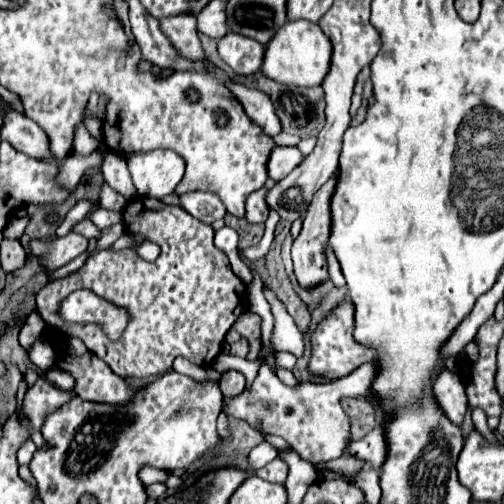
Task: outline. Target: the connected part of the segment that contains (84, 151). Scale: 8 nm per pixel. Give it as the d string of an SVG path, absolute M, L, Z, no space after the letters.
M78 124L76 126L76 136L74 136L74 146L72 146L72 152L74 154L80 154L80 156L90 156L94 150L98 148L98 140L94 140L88 130Z

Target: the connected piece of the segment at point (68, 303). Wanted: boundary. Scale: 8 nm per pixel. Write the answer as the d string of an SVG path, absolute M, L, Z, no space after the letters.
M78 290L64 298L58 306L58 316L68 324L98 324L110 340L120 340L132 320L126 308L102 300L92 290Z

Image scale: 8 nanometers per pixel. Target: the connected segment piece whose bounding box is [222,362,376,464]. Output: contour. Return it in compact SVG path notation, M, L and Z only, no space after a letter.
M262 362L252 388L244 390L240 396L224 398L222 412L226 412L232 418L246 420L256 430L282 436L304 460L318 464L340 458L350 442L350 424L348 416L340 406L340 398L370 394L374 378L376 378L376 362L368 362L340 380L320 384L304 382L298 384L296 388L290 388L278 380L274 368Z

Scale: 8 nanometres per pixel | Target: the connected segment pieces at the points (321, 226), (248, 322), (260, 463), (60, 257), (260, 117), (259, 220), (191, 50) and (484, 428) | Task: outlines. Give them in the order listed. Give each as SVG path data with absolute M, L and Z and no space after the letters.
M332 176L312 198L310 206L308 206L308 212L304 216L304 226L302 226L302 232L300 236L294 240L294 246L292 246L292 260L294 260L294 274L298 278L298 282L302 286L314 286L314 284L320 284L328 278L328 272L326 272L326 256L324 256L324 250L328 246L328 236L330 236L330 196L334 192L334 184L336 184L336 178Z
M251 311L243 312L235 323L232 329L239 331L241 337L244 337L249 342L249 352L246 360L256 360L261 345L261 323L259 315Z
M262 442L260 446L256 446L250 452L250 456L248 456L248 468L252 472L256 472L256 470L264 468L268 462L272 462L276 456L278 456L278 450L274 446L270 446L268 442Z
M70 232L66 236L57 237L52 244L40 244L38 240L30 240L28 246L33 254L38 254L45 272L52 273L76 256L84 254L88 248L88 238Z
M230 80L230 90L234 92L234 96L240 100L240 104L244 106L246 114L264 130L266 136L274 138L282 132L280 128L280 120L272 108L272 102L270 98L260 92L260 90L254 90L254 88L246 88L234 80Z
M260 188L256 192L252 192L246 200L246 220L250 224L264 224L266 218L268 218L268 206L264 202L264 196L266 196L266 188Z
M180 14L180 16L164 16L160 18L160 30L168 36L172 46L176 48L178 56L184 56L186 60L202 60L204 52L198 40L196 30L196 18L192 14Z
M474 409L471 416L474 427L483 437L489 442L497 442L496 435L488 427L486 414L481 409Z

